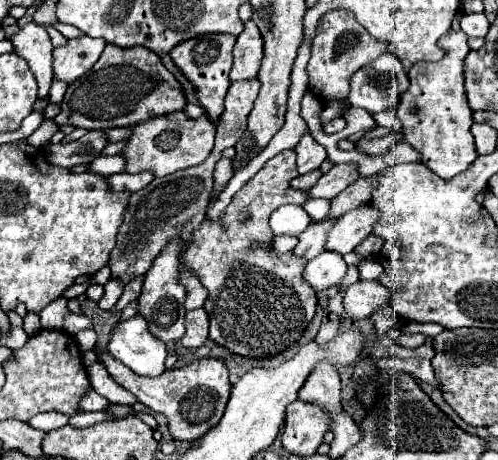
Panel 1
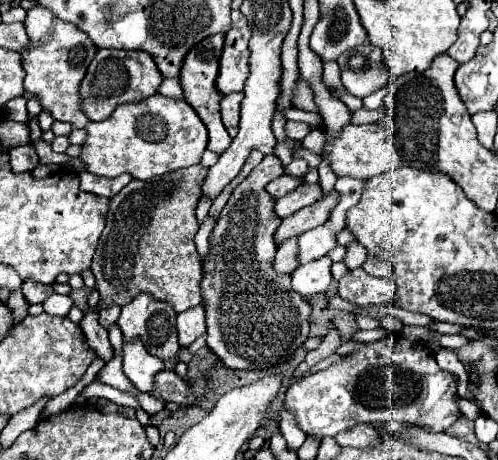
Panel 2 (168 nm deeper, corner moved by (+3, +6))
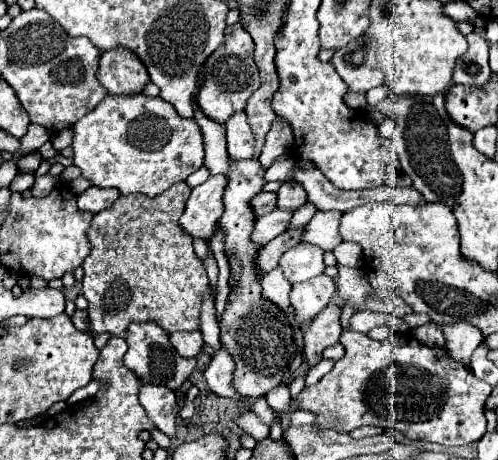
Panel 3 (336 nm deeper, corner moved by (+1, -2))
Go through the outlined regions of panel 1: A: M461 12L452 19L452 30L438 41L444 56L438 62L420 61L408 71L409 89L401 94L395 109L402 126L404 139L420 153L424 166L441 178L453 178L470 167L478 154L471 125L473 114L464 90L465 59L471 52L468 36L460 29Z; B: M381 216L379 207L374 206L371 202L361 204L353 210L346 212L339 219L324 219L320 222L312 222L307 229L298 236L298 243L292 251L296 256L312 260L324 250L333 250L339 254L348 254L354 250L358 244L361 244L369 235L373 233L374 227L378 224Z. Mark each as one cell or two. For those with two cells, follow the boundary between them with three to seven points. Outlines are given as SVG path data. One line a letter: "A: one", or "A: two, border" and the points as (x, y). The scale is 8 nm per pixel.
A: one
B: two, border (336, 219), (326, 237), (325, 249)

